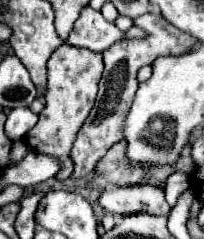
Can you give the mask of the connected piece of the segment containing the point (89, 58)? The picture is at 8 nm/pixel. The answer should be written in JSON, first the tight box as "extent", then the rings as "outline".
{"extent":[26,44,104,180],"outline":[[[66,44],[56,48],[48,60],[48,84],[44,92],[46,106],[40,112],[38,124],[26,134],[26,144],[40,154],[50,154],[62,160],[62,170],[58,174],[60,180],[72,174],[70,150],[78,130],[82,128],[82,122],[86,120],[86,114],[90,114],[90,106],[94,106],[94,98],[98,94],[98,82],[102,80],[100,78],[102,70],[104,70],[104,64],[102,64],[100,52],[74,48]]]}

